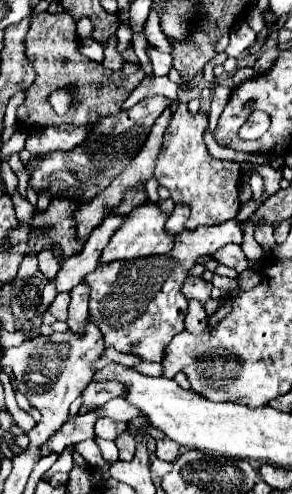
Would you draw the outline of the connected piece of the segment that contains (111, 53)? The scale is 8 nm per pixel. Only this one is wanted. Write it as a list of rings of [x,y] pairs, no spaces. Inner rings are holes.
[[[113,35],[104,49],[103,66],[107,69],[121,69],[125,63],[125,59],[118,54],[117,51],[117,37]]]

